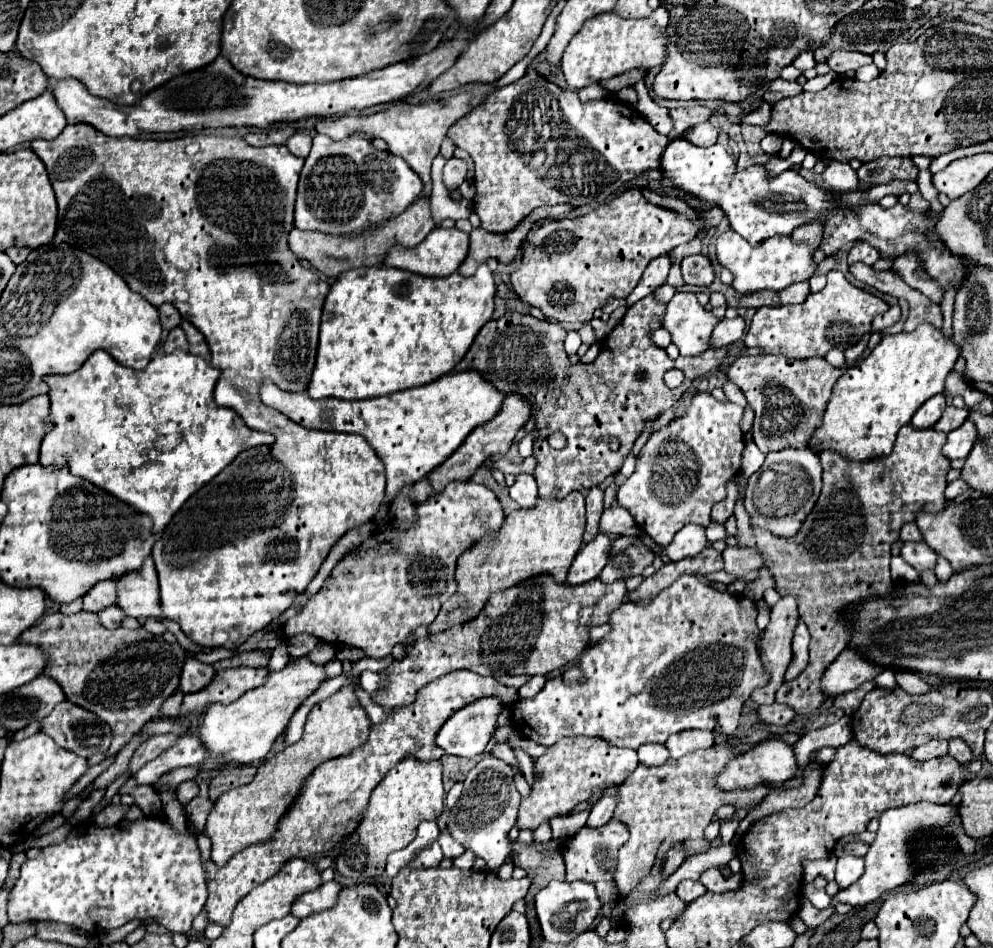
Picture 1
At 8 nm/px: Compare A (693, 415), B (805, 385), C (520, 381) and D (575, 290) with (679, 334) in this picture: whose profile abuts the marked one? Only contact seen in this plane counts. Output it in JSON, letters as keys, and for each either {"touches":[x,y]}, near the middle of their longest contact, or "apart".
{"A":"apart","B":"apart","C":{"touches":[695,356]},"D":"apart"}

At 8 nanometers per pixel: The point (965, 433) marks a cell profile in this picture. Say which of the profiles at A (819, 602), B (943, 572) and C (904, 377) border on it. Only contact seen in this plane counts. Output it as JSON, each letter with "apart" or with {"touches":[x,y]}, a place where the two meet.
{"A":{"touches":[942,448]},"B":"apart","C":"apart"}

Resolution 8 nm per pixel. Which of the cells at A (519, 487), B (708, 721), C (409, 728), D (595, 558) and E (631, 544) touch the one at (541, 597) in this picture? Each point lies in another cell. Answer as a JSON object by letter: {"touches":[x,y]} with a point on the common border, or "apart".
{"A":"apart","B":{"touches":[614,610]},"C":{"touches":[442,676]},"D":{"touches":[581,583]},"E":{"touches":[610,582]}}

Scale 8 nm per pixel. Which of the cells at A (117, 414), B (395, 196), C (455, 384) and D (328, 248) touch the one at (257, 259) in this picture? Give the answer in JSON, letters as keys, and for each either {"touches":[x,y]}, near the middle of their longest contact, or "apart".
{"A":{"touches":[234,409]},"B":{"touches":[296,192]},"C":{"touches":[320,429]},"D":{"touches":[289,247]}}

